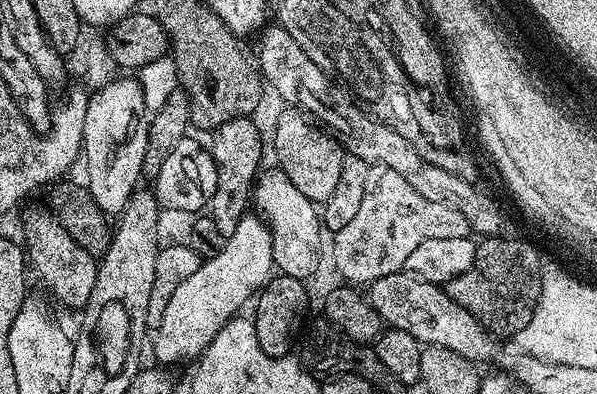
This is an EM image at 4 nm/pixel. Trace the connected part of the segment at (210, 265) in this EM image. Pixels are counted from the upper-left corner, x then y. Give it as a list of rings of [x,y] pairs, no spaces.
[[[248,212],[240,224],[236,224],[236,232],[226,235],[224,248],[220,248],[216,256],[205,259],[196,272],[172,292],[172,300],[168,300],[168,308],[164,308],[164,316],[156,328],[154,358],[158,362],[155,363],[171,368],[189,358],[201,358],[220,328],[224,328],[224,324],[241,311],[238,309],[269,283],[266,281],[275,270],[270,229],[257,213]]]

